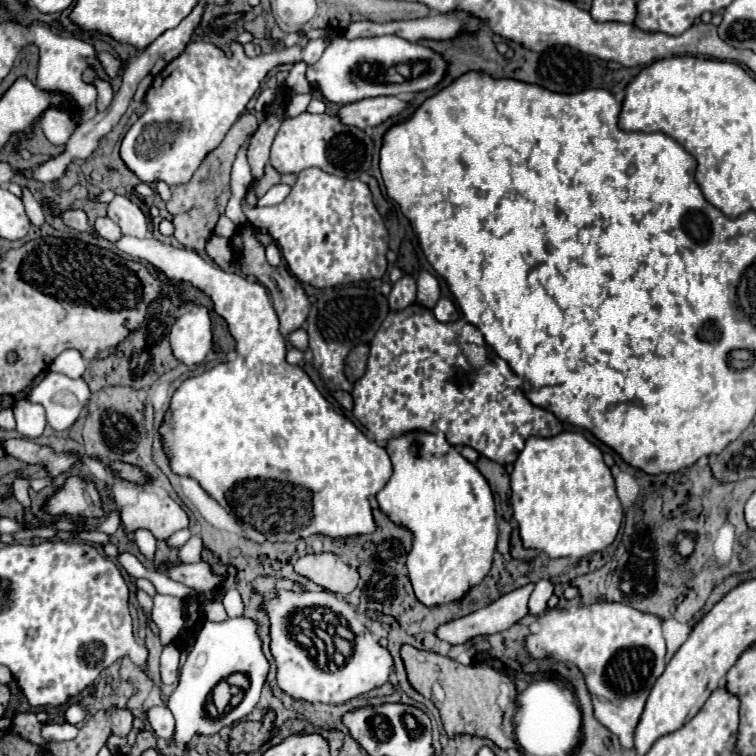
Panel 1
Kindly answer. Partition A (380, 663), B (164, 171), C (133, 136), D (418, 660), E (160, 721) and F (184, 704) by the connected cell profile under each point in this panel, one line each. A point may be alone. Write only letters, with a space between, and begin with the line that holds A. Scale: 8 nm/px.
A
B C
D
E
F

